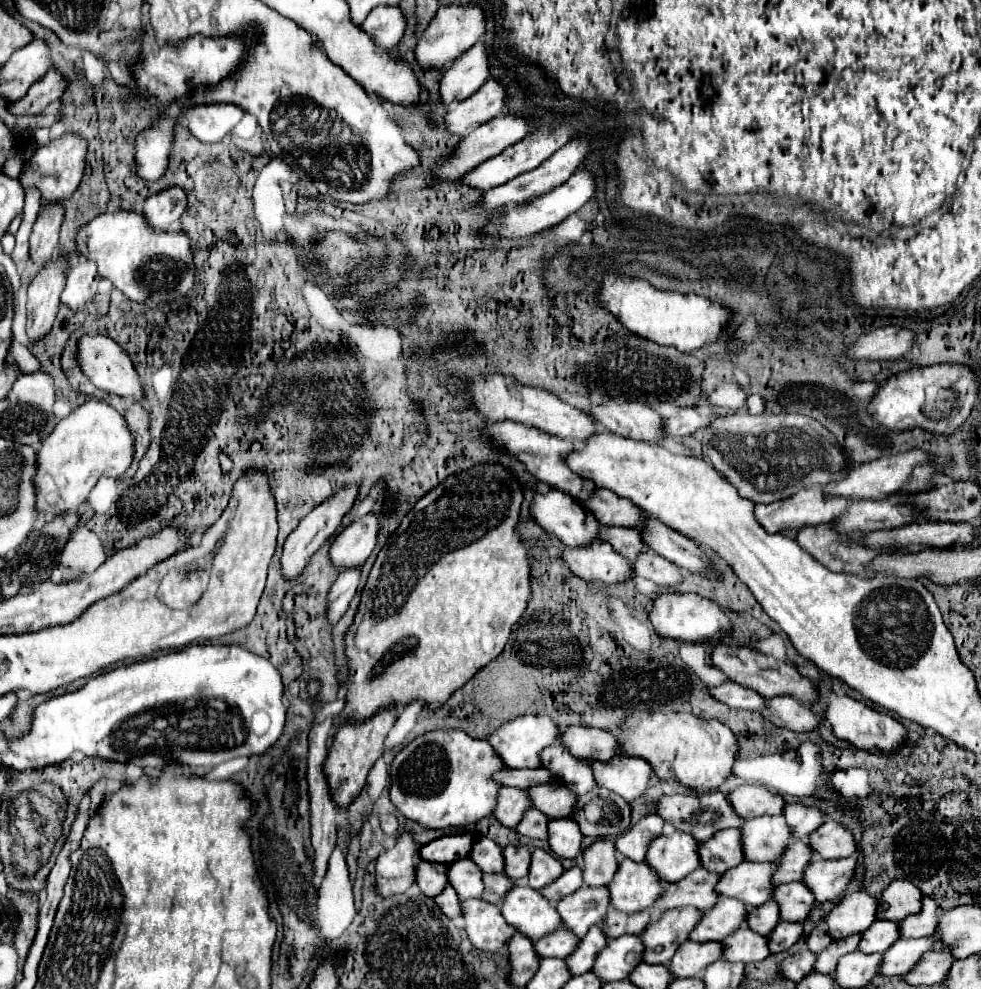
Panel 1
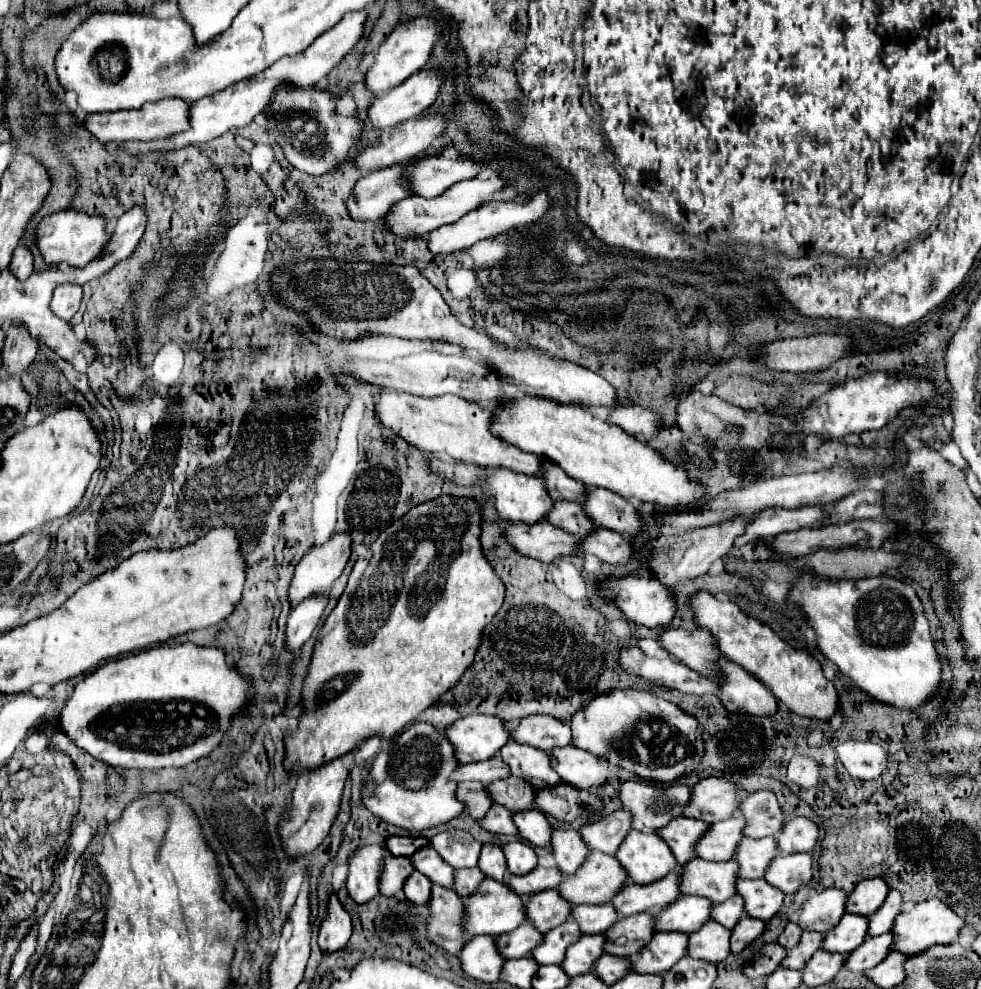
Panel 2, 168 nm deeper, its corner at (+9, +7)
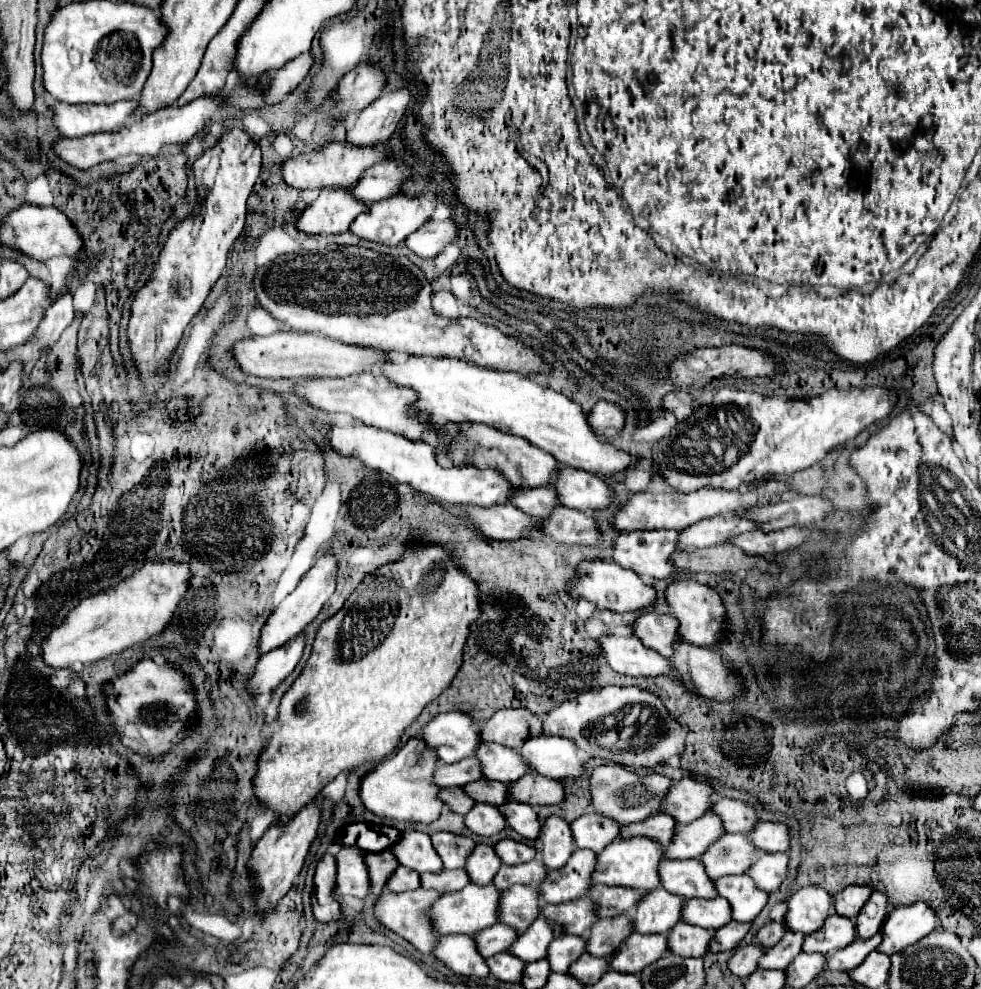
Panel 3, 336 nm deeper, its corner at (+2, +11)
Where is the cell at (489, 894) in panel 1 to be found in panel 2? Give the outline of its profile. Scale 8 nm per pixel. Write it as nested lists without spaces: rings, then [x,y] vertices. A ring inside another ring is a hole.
[[[478,866],[456,870],[454,890],[456,890],[462,898],[468,898],[468,894],[472,894],[472,890],[476,890],[476,886],[480,886],[482,880],[484,880],[484,872],[482,872]]]

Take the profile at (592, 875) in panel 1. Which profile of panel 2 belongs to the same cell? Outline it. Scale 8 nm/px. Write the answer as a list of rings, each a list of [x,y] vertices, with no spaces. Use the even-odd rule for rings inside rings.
[[[554,830],[552,834],[552,850],[558,862],[558,868],[572,876],[580,862],[584,862],[584,856],[590,854],[588,846],[584,846],[584,838],[580,838],[578,830]]]

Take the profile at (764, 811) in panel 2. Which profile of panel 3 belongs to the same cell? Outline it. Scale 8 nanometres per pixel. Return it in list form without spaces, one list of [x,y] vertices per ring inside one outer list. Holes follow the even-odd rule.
[[[717,798],[711,806],[713,806],[713,812],[721,818],[725,832],[747,834],[757,824],[757,816],[755,816],[753,806],[749,806],[741,800]]]

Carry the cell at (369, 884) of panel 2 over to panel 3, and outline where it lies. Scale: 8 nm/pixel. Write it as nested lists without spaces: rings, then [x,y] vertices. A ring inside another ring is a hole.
[[[341,848],[335,856],[337,878],[335,894],[337,896],[355,896],[365,898],[369,894],[369,874],[363,862],[365,852],[359,848]]]

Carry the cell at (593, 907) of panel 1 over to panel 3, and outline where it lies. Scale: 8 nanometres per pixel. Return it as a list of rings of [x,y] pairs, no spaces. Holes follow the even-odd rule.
[[[511,886],[501,892],[499,902],[499,922],[511,926],[517,932],[527,930],[531,922],[541,914],[541,900],[537,888],[531,886]]]

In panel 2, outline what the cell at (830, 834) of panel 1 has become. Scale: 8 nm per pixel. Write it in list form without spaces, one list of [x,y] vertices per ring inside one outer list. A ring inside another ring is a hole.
[[[802,816],[788,818],[780,836],[778,836],[778,848],[784,854],[794,852],[812,852],[820,840],[818,826]]]

